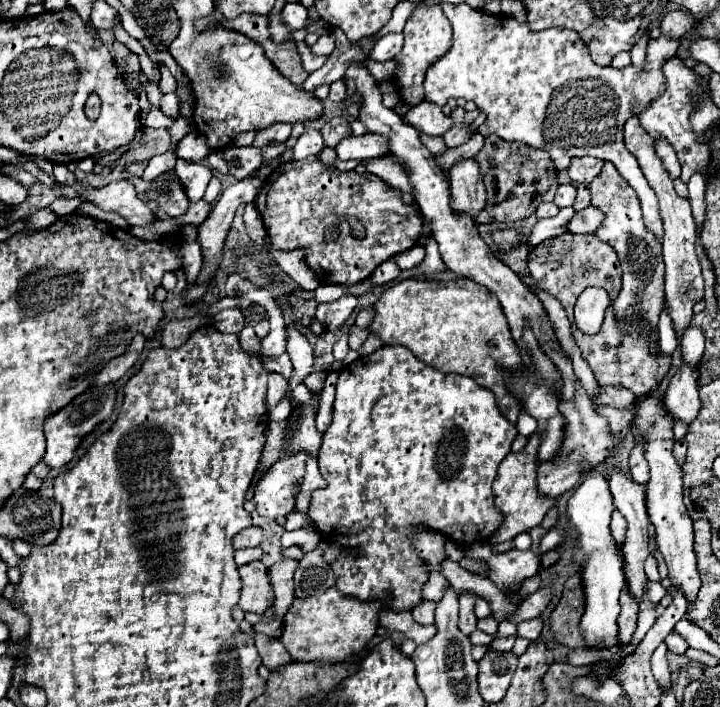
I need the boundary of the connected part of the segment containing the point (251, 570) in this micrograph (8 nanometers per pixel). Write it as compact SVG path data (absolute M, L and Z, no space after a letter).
M251 561L239 567L239 575L243 581L239 607L243 611L253 611L261 615L275 599L267 577L267 567L261 561Z

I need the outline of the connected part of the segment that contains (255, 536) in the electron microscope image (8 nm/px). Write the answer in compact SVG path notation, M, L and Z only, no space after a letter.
M251 525L251 527L247 527L247 529L243 529L241 533L237 533L237 535L235 535L233 545L235 545L235 549L259 547L259 545L261 545L261 541L263 541L263 529L261 529L261 527Z

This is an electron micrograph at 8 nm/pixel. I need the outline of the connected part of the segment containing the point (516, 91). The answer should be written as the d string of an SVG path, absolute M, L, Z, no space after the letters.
M439 1L439 5L445 11L445 17L453 25L453 45L451 49L427 71L425 77L425 99L437 105L447 105L447 101L453 99L465 99L475 101L479 109L487 113L487 121L479 127L479 133L483 137L489 137L491 133L505 139L505 141L521 141L529 147L543 149L551 155L551 161L557 171L565 169L569 165L571 157L583 157L591 155L603 161L611 161L617 171L627 179L627 183L635 189L641 209L643 209L643 221L647 229L655 235L655 239L663 241L663 219L659 215L659 203L657 197L647 183L647 179L641 175L641 167L633 155L623 145L623 125L631 115L639 115L647 103L661 91L661 63L665 59L671 59L677 53L679 41L669 37L651 39L647 45L647 67L637 69L633 65L615 69L615 67L599 67L589 57L587 45L581 41L581 37L575 31L569 29L549 29L549 31L529 31L527 23L517 23L513 17L503 15L487 15L481 13L481 9L473 9L467 3L461 3L457 7Z

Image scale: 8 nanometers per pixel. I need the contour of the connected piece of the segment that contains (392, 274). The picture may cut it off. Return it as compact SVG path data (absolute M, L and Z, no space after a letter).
M389 257L385 259L375 271L373 271L373 281L377 285L383 285L383 283L389 283L393 279L397 279L400 274L400 268L398 267L395 257Z

